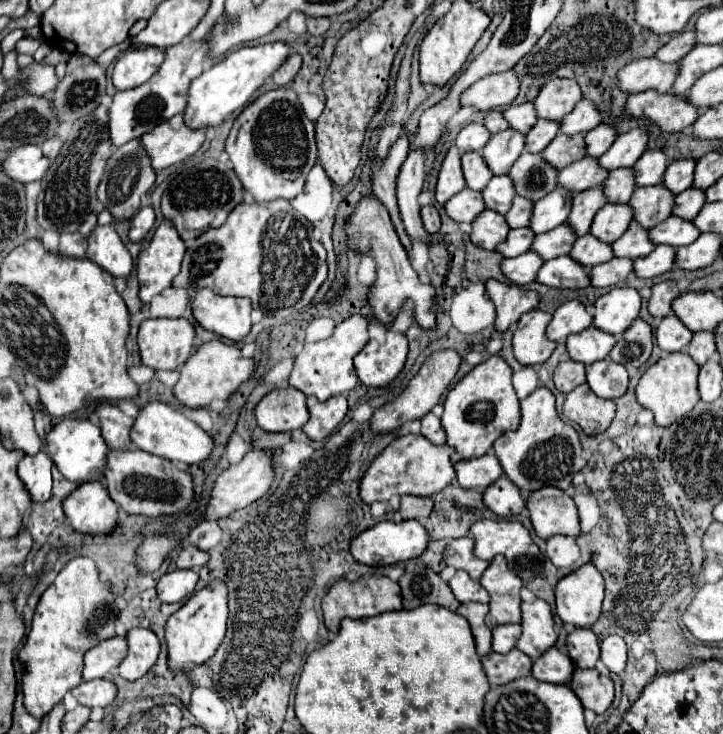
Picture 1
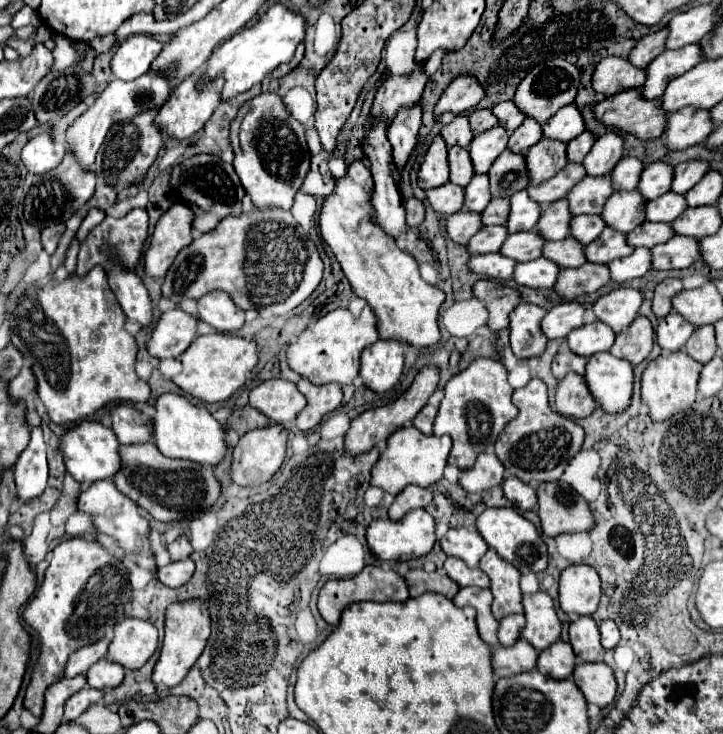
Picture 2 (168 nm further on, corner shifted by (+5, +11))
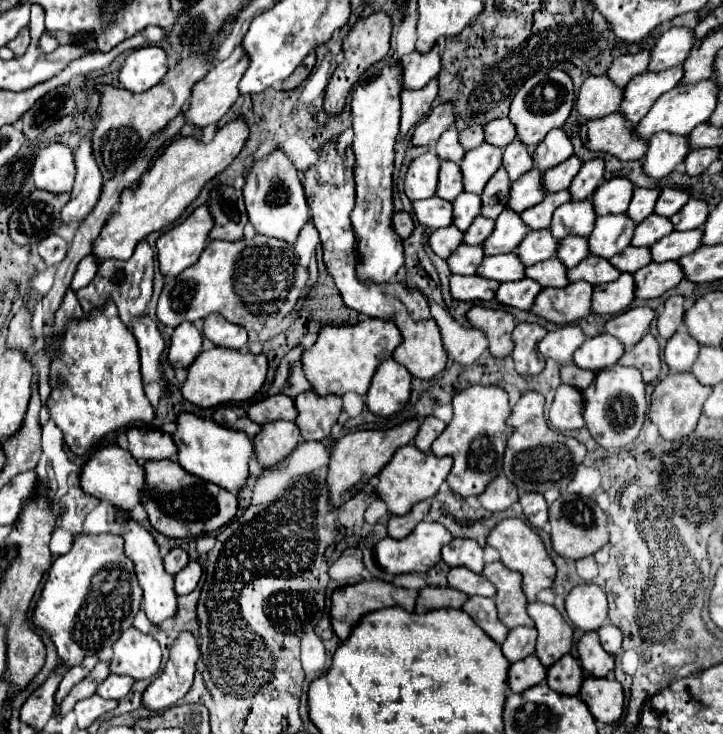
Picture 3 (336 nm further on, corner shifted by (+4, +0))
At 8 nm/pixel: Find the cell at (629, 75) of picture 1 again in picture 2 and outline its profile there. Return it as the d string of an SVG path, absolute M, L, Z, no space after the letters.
M607 56L603 58L593 72L593 90L599 96L613 96L627 88L641 90L645 80L645 70L629 64L627 58Z

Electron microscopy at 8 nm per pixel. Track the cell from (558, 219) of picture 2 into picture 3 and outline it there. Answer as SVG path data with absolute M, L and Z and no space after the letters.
M548 229L530 231L524 237L524 241L518 245L516 255L518 255L520 263L524 263L524 267L530 267L534 263L554 257L556 249L558 249L558 241L552 237L552 233Z

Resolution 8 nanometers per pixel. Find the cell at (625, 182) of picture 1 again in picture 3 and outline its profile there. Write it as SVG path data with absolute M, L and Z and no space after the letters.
M588 199L584 201L568 201L560 205L552 217L550 233L560 241L568 235L580 235L588 237L592 233L596 221L594 207Z

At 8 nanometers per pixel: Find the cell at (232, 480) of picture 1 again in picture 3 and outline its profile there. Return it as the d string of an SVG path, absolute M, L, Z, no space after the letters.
M292 421L266 423L262 431L252 439L256 459L264 467L274 467L288 457L288 453L298 445L300 433Z

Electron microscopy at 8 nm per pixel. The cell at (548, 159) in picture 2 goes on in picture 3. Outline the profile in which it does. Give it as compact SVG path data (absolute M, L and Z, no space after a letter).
M536 167L528 173L524 173L516 183L510 187L510 197L508 197L508 209L522 213L524 209L540 203L546 193L540 187L542 185L542 171L536 171Z

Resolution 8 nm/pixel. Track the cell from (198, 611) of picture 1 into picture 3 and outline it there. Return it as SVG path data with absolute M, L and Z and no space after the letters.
M182 633L170 649L166 669L144 691L142 705L148 711L164 711L182 699L192 687L198 657L200 649L196 639L190 633Z

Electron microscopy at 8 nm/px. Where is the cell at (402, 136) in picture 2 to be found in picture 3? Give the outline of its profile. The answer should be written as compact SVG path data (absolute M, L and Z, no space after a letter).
M432 79L420 91L402 91L402 121L400 121L402 135L406 135L410 127L414 127L428 115L436 95L438 95L438 79Z

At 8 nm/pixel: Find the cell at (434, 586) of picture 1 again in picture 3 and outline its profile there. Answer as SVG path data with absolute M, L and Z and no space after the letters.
M424 587L420 589L418 601L416 601L416 613L426 613L432 609L452 607L460 609L466 603L468 595L452 589L452 587Z

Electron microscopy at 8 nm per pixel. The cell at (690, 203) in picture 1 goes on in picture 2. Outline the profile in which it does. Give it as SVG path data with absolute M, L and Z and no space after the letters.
M667 192L655 200L649 200L645 206L647 220L651 222L673 222L685 208L687 208L685 196L675 192Z

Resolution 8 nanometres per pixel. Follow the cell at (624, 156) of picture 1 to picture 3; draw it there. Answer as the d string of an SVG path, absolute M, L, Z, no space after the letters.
M592 159L582 163L580 171L576 173L576 177L572 179L568 191L572 195L570 201L580 201L580 199L588 199L596 187L600 185L604 177L604 161L602 159Z

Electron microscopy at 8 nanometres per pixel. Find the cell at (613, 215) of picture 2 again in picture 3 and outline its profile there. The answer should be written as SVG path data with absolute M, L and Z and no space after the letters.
M606 215L598 217L592 235L588 237L590 255L612 259L612 255L624 251L630 245L636 223L628 215Z

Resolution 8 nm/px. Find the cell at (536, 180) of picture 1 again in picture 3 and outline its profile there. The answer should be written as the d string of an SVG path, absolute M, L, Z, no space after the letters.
M500 167L492 179L486 183L480 199L482 199L482 215L496 219L504 209L506 209L506 201L508 201L508 193L510 193L510 179L504 171L504 167Z

